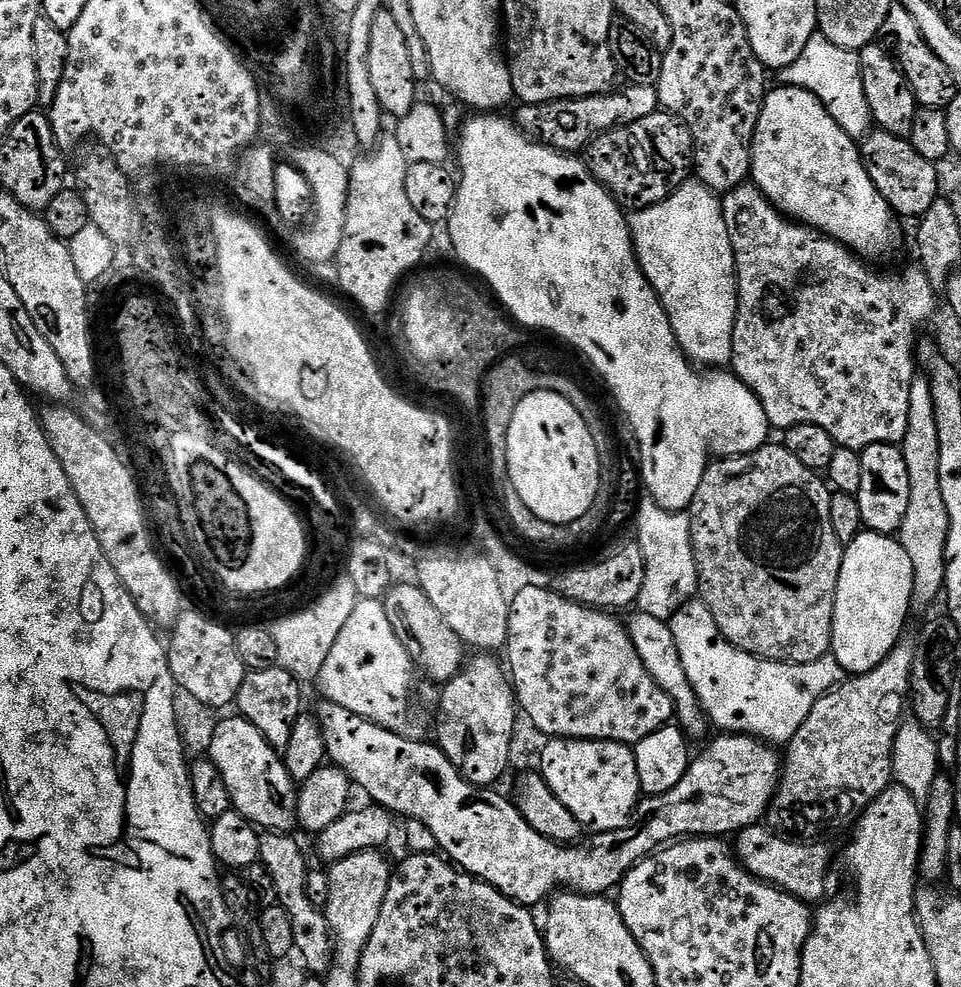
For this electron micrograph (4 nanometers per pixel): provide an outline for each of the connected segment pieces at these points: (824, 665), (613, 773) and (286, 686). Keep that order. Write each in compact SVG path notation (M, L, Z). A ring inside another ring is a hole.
M696 603L677 610L670 627L688 681L707 719L728 734L754 736L776 746L787 745L810 718L817 702L845 679L844 669L831 654L809 664L783 664L780 660L751 656L733 646L718 630L718 622L707 603Z
M552 738L540 752L538 771L550 790L578 818L585 829L596 831L596 834L617 832L633 823L632 815L636 812L636 803L642 800L638 766L635 751L627 744L616 744L613 740L569 740L567 738Z
M279 666L270 670L249 671L236 696L235 707L240 708L239 715L249 720L272 748L283 754L286 746L290 746L290 736L294 734L297 722L306 712L304 688L305 685L296 679L293 672Z

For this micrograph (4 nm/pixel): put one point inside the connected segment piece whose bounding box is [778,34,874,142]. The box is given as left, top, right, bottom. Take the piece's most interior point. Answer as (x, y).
(833, 74)

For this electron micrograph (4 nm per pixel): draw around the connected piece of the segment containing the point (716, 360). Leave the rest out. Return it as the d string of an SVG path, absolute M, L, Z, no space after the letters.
M689 178L671 196L654 206L639 209L635 215L636 217L631 217L630 227L640 269L644 271L648 285L656 291L656 297L662 302L680 349L689 360L697 365L709 364L712 370L723 369L720 368L723 364L731 365L740 298L736 283L736 255L732 249L732 232L724 217L721 197L703 180Z

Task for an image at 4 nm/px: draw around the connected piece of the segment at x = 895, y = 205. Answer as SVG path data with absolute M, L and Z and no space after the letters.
M883 130L875 131L873 136L867 139L862 155L874 186L882 194L882 198L886 198L889 208L897 217L925 216L930 206L934 206L934 202L941 195L937 165L922 158L922 154L918 154L918 150L914 150L912 143L905 137L895 136Z

